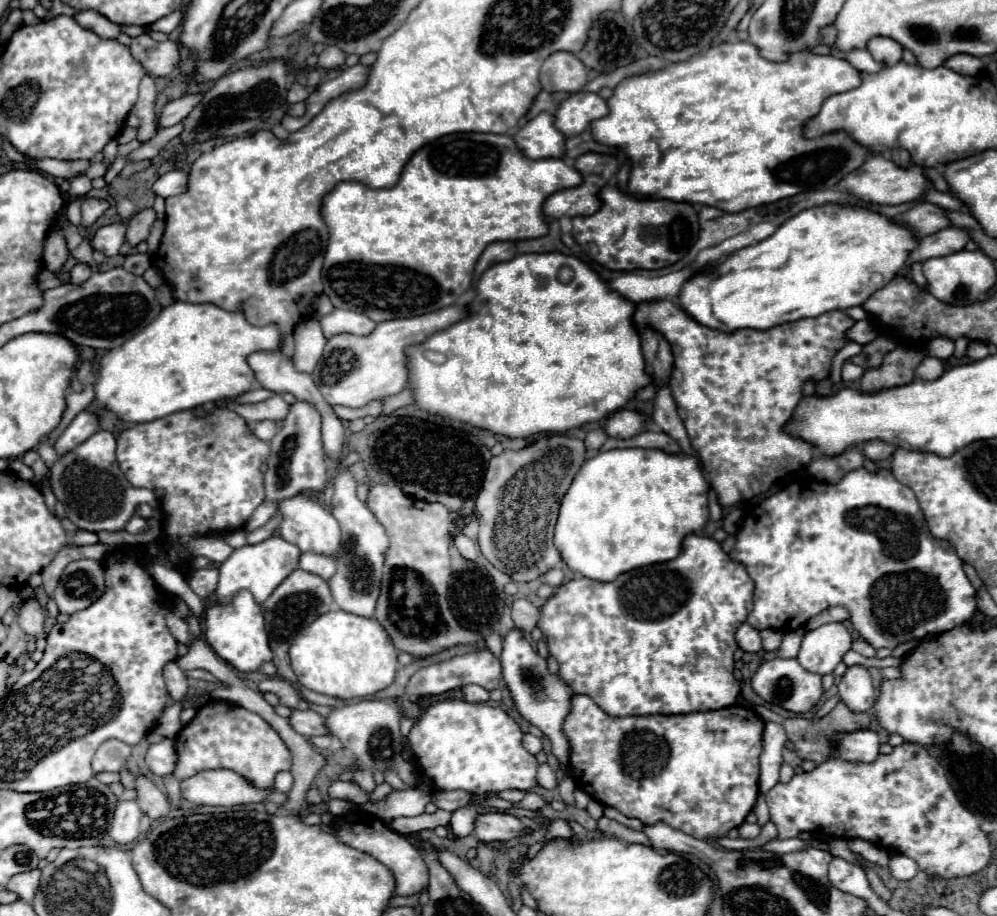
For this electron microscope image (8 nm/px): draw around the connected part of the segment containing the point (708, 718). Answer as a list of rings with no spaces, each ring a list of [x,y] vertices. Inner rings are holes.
[[[574,696],[572,700],[572,712],[566,718],[564,732],[568,734],[570,740],[570,764],[572,764],[572,774],[574,782],[578,788],[582,788],[590,798],[596,802],[602,802],[604,806],[612,806],[618,812],[622,812],[628,818],[638,818],[644,824],[656,824],[664,822],[676,830],[682,830],[694,838],[700,840],[710,840],[710,838],[722,838],[728,836],[728,832],[736,826],[740,826],[746,818],[746,814],[752,810],[756,796],[758,796],[758,772],[760,772],[760,752],[762,752],[762,730],[764,722],[746,706],[728,706],[720,710],[708,710],[708,712],[690,712],[690,714],[676,714],[676,716],[664,716],[664,714],[652,714],[652,716],[626,716],[626,718],[614,718],[608,716],[592,698],[588,696]]]

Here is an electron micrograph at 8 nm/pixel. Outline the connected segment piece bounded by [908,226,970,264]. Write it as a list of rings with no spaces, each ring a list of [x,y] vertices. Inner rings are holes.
[[[944,228],[928,238],[922,238],[918,242],[918,246],[910,252],[908,256],[908,264],[914,264],[914,262],[924,262],[928,258],[934,258],[934,256],[948,256],[948,254],[954,254],[958,250],[962,250],[966,244],[968,244],[968,234],[966,230],[962,228]]]

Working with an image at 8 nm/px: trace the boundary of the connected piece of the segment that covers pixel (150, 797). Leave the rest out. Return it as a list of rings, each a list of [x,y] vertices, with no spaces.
[[[136,776],[136,792],[138,792],[138,806],[140,810],[150,818],[158,820],[162,816],[168,816],[170,804],[166,794],[162,794],[146,776]]]

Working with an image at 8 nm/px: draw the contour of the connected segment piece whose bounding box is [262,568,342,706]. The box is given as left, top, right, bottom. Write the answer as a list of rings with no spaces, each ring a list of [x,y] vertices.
[[[294,570],[270,596],[268,600],[262,604],[262,610],[264,610],[264,618],[266,618],[266,632],[270,636],[270,648],[274,652],[274,666],[278,668],[278,676],[282,676],[284,680],[292,682],[302,698],[306,698],[308,702],[312,704],[324,704],[324,706],[340,706],[342,700],[340,698],[332,698],[332,696],[324,696],[324,694],[318,694],[318,692],[312,692],[304,686],[300,686],[300,682],[296,680],[296,674],[292,672],[290,668],[290,658],[288,658],[288,648],[294,640],[294,636],[306,628],[310,622],[314,622],[318,616],[326,614],[332,610],[332,594],[328,590],[328,584],[322,580],[322,578],[316,578],[314,574],[308,574],[304,570]]]

